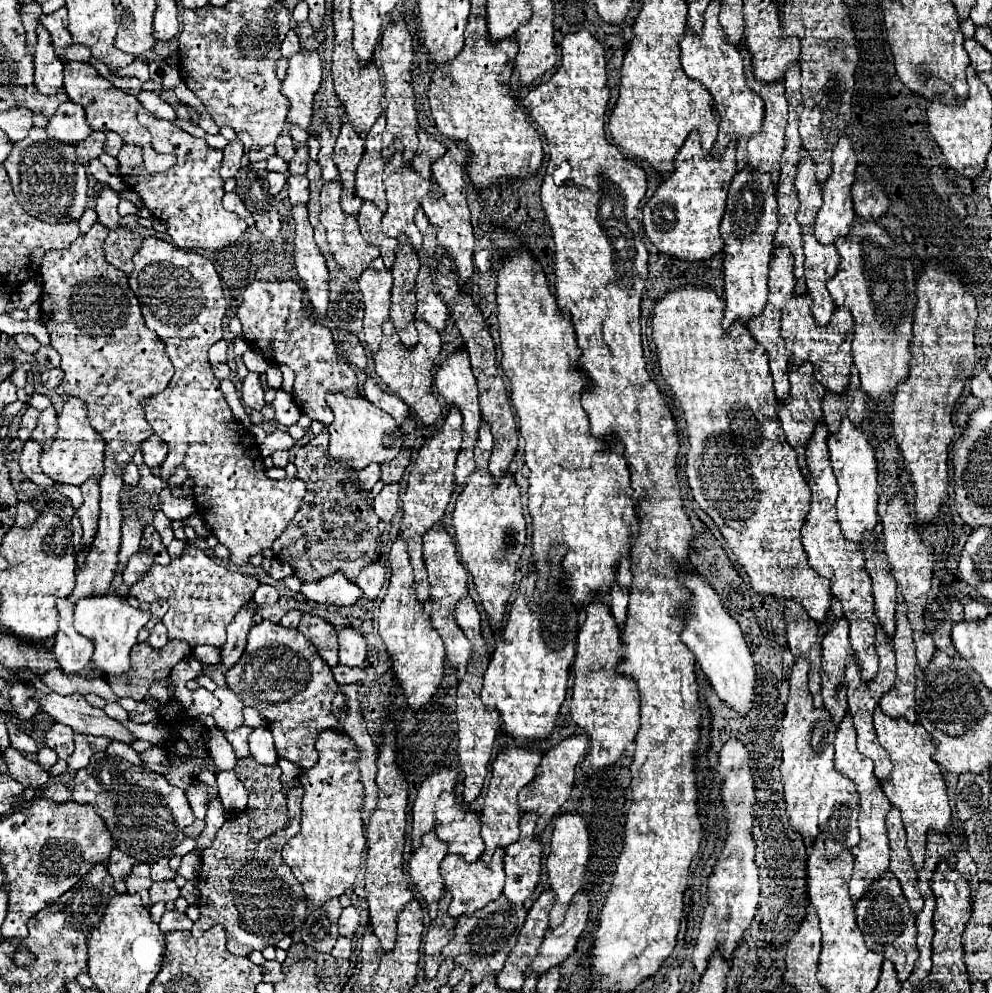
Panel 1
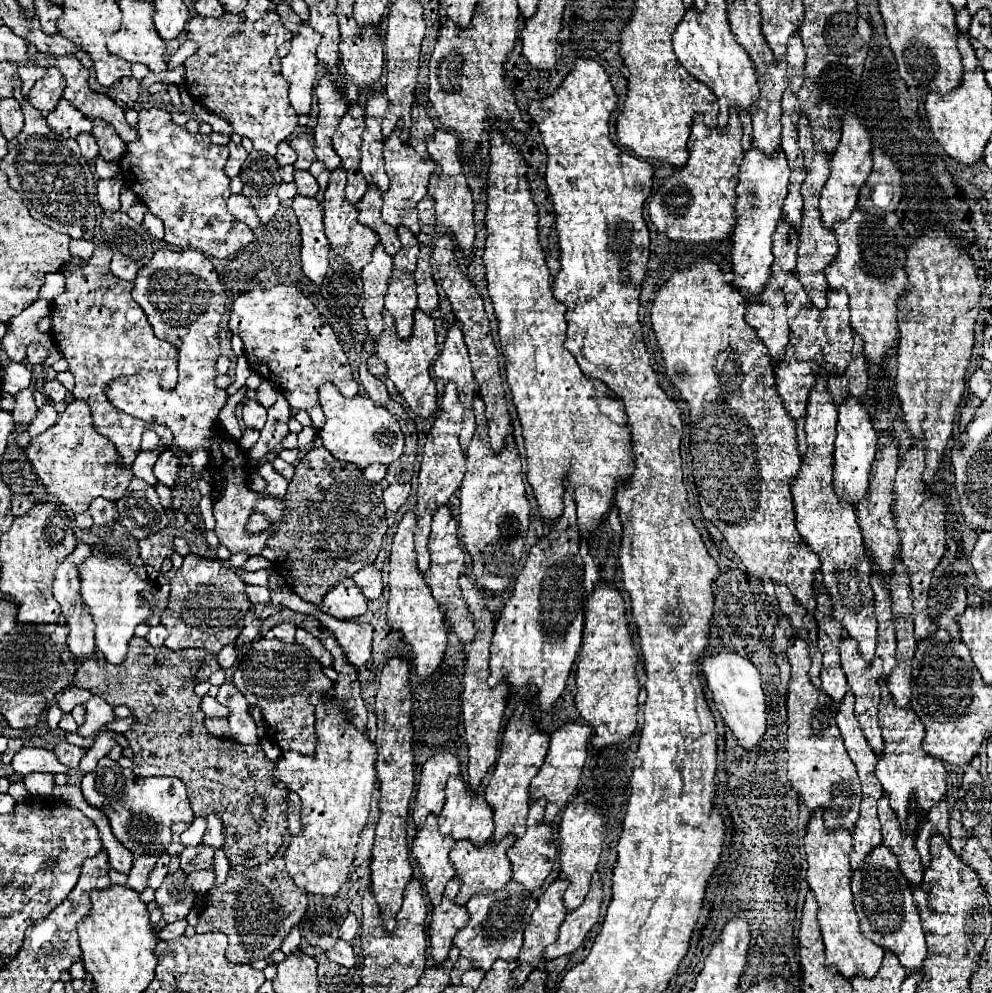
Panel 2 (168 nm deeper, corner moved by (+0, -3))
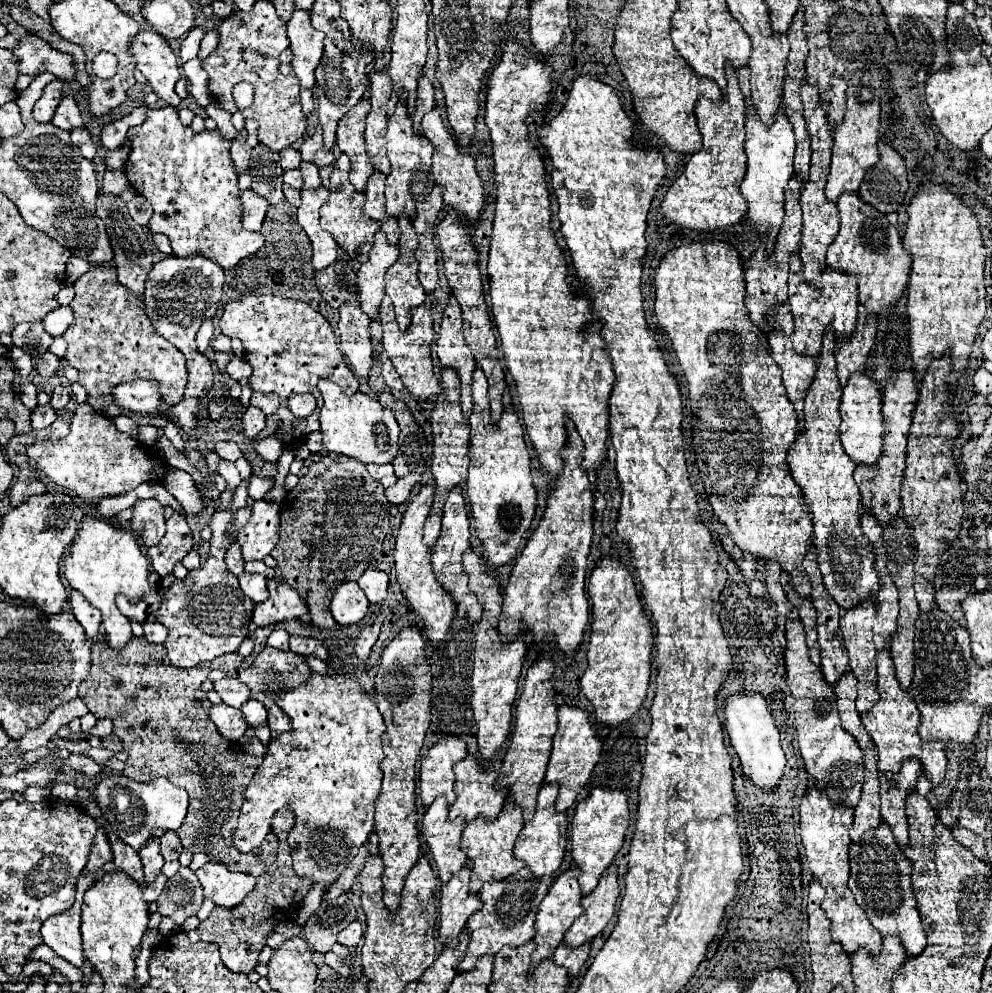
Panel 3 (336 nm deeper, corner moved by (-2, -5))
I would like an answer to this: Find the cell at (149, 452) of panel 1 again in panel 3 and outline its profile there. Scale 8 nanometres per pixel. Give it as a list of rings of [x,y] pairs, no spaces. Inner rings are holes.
[[[169,468],[161,484],[177,498],[177,502],[183,506],[185,516],[195,516],[195,514],[199,514],[199,512],[205,510],[203,498],[199,494],[193,478],[187,472]]]

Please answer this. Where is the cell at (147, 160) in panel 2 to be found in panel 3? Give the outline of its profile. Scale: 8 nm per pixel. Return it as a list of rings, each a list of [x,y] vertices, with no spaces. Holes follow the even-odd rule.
[[[167,106],[149,110],[145,122],[131,128],[127,138],[131,152],[125,174],[135,192],[145,196],[153,206],[149,230],[165,234],[175,256],[205,254],[229,270],[263,246],[261,232],[249,232],[241,226],[239,174],[229,154],[231,140],[223,138],[219,130],[193,132],[191,126],[181,124],[179,110]]]

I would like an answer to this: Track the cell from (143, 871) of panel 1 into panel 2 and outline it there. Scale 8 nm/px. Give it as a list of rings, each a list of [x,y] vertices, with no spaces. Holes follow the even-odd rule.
[[[141,856],[141,858],[137,858],[133,862],[131,872],[129,872],[127,886],[141,894],[147,888],[147,880],[149,880],[151,870],[155,868],[155,862],[157,862],[157,856]]]

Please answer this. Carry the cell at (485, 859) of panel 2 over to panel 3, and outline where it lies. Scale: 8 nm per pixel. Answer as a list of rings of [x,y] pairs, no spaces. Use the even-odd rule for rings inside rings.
[[[507,800],[501,814],[487,822],[485,818],[477,818],[477,820],[471,820],[463,832],[463,838],[461,838],[461,848],[465,848],[469,860],[471,860],[471,892],[475,894],[487,880],[503,880],[505,876],[511,876],[515,874],[517,870],[521,870],[525,864],[519,862],[515,856],[513,856],[513,844],[517,840],[517,834],[521,832],[523,828],[523,816],[521,816],[521,810],[515,802]]]

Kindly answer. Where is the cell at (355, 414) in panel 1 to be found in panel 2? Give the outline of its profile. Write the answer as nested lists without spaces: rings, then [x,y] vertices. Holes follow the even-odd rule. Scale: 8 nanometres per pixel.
[[[329,382],[321,386],[319,402],[327,418],[325,426],[319,430],[319,438],[323,440],[323,446],[337,460],[351,462],[363,470],[375,462],[389,466],[403,454],[403,432],[399,428],[399,422],[387,408],[377,406],[373,400],[363,398],[363,396],[345,398]]]

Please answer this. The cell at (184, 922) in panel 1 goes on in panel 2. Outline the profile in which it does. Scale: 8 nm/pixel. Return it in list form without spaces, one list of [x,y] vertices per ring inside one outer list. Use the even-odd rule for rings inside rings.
[[[183,870],[167,874],[163,884],[155,890],[155,902],[163,908],[165,922],[175,922],[185,918],[195,902],[197,894],[185,884],[187,882],[185,876],[187,874]]]

